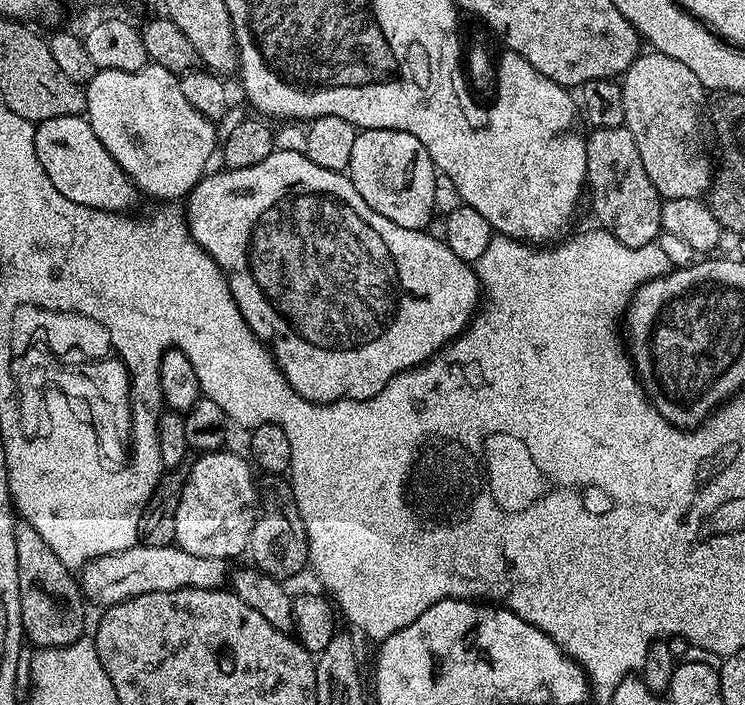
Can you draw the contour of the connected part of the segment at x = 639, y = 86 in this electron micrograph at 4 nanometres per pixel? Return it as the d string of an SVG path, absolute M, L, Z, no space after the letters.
M645 51L636 57L636 61L627 68L620 84L622 90L622 106L624 107L624 127L634 134L634 142L638 146L638 154L642 154L642 166L646 166L646 174L650 174L650 182L658 190L664 200L674 198L701 199L712 186L714 164L708 161L704 148L700 145L700 127L706 124L706 90L702 82L690 69L677 62L675 58L666 58L661 52Z

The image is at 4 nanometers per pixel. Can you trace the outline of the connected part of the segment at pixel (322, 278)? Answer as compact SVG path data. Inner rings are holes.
M273 150L254 166L228 168L224 172L213 171L205 175L186 197L188 229L194 242L198 242L198 246L202 246L202 250L206 250L206 254L210 254L210 258L214 258L214 262L223 270L228 279L230 294L238 310L242 310L242 318L248 323L252 333L270 349L280 367L280 373L284 375L286 382L290 382L295 392L315 404L332 404L336 400L369 400L377 396L399 372L419 368L444 345L452 343L457 336L463 334L482 300L480 279L476 276L475 267L469 261L458 258L458 254L454 254L454 250L450 250L443 239L436 237L435 240L434 237L427 236L427 231L398 226L390 222L390 218L382 218L382 214L371 208L366 198L362 198L362 194L354 190L352 181L345 173L326 170L310 162L303 151L280 151Z

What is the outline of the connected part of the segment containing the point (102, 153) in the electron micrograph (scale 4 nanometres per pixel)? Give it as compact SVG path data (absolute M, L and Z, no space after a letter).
M63 116L41 120L36 124L36 153L46 170L54 190L70 202L90 206L103 212L127 213L138 197L138 189L122 166L114 162L110 150L98 142L94 130L84 116Z

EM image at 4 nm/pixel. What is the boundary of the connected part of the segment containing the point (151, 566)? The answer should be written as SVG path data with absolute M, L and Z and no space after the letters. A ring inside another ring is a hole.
M137 543L135 548L127 548L124 552L94 558L84 565L82 575L85 597L99 606L111 606L147 592L169 592L183 588L223 589L230 576L230 564L218 558L198 558L175 546Z

